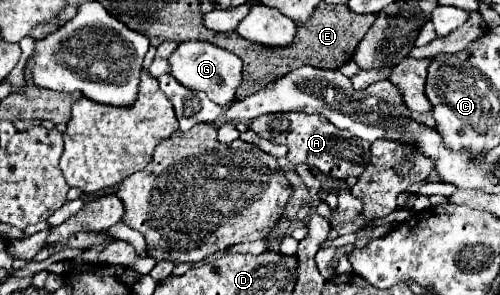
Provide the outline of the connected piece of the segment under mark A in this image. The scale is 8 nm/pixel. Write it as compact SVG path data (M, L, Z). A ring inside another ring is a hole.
M277 112L277 114L265 114L259 118L253 118L249 124L249 130L259 134L261 138L283 144L289 148L287 160L289 164L307 164L319 168L323 174L329 174L333 178L345 180L349 176L359 178L371 158L371 144L363 142L361 138L347 140L347 134L329 124L323 116L317 114L305 114L305 112Z

